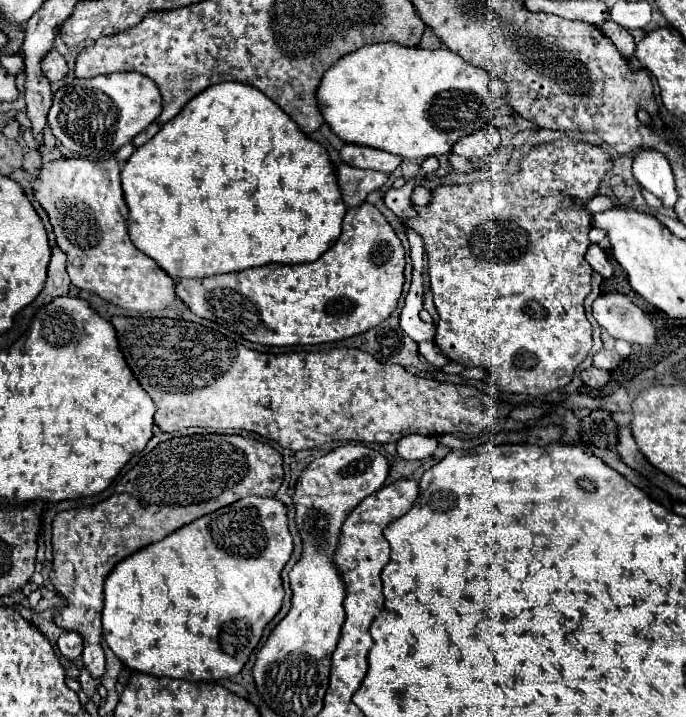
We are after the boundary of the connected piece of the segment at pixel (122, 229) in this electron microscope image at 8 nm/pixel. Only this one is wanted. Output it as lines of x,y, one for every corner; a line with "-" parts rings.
62,158
52,164
44,164
34,180
36,200
50,216
56,242
66,252
66,270
72,286
98,294
100,298
134,312
160,312
168,308
176,298
176,282
160,268
152,258
140,254
128,234
128,206
120,184
120,164
114,158
102,162
90,162
84,158

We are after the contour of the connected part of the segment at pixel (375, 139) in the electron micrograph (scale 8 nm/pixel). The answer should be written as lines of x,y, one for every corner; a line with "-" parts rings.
396,42
364,46
344,56
324,74
318,90
320,110
330,128
352,144
380,148
402,158
430,158
452,152
452,146
472,132
494,124
496,128
514,130
514,110
508,104
508,86
480,66
472,66
452,50
408,48

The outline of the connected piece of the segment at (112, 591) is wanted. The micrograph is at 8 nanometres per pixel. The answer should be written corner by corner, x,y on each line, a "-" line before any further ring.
258,496
242,498
226,508
220,508
208,516
202,516
202,518
182,526
180,530
172,532
164,540
154,542
154,544
146,546
144,550
138,550
132,556
118,562
104,582
102,636
104,636
106,644
110,646
110,650
120,658
120,662
134,672
144,672
144,674
152,674
152,676
168,676
168,678
178,678
178,680
188,680
188,682
230,678
244,668
250,652
258,646
258,642
262,638
264,626
278,614
278,610
282,606
284,590
282,590
280,572
282,572
284,564
290,560
290,556
292,556
292,536
288,532
286,506
276,498
258,498

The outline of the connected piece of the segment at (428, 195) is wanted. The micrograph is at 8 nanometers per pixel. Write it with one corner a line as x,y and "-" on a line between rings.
422,186
414,188
414,192
412,192
412,202
414,202
416,206
426,206
426,204
430,204
430,200
432,200
432,192
430,192
428,188
422,188

